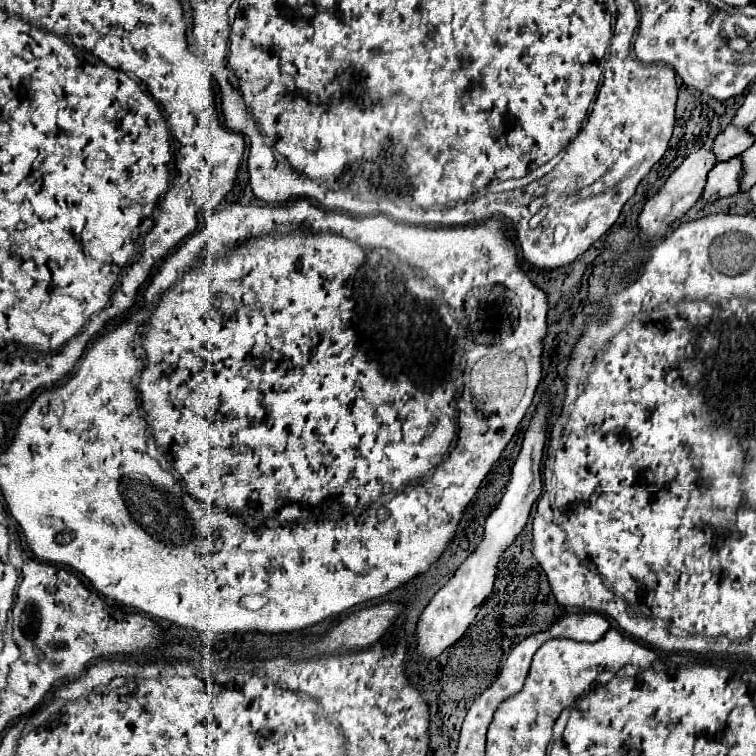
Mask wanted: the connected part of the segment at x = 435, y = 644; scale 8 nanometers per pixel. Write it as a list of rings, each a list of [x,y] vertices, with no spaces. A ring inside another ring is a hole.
[[[544,397],[542,403],[538,405],[538,411],[536,411],[536,415],[534,415],[534,419],[526,431],[522,451],[520,451],[514,467],[512,467],[512,479],[506,487],[506,493],[504,493],[500,505],[486,519],[484,539],[482,539],[480,547],[458,567],[454,577],[432,597],[432,601],[422,611],[418,625],[416,625],[414,663],[426,665],[426,663],[434,661],[438,655],[442,655],[444,649],[454,645],[464,635],[464,631],[474,621],[474,617],[478,615],[484,599],[490,595],[492,585],[494,585],[494,577],[496,577],[496,565],[500,561],[500,553],[524,529],[528,515],[530,515],[530,507],[538,499],[538,495],[542,493],[540,461],[542,461],[542,449],[544,449],[544,441],[546,441],[546,415],[548,415],[548,397]]]

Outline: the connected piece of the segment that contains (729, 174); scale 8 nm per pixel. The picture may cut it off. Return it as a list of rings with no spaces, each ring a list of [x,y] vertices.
[[[736,155],[728,161],[722,161],[710,171],[708,175],[708,185],[702,193],[706,201],[716,201],[720,197],[736,195],[740,191],[740,181],[742,181],[742,159]]]

